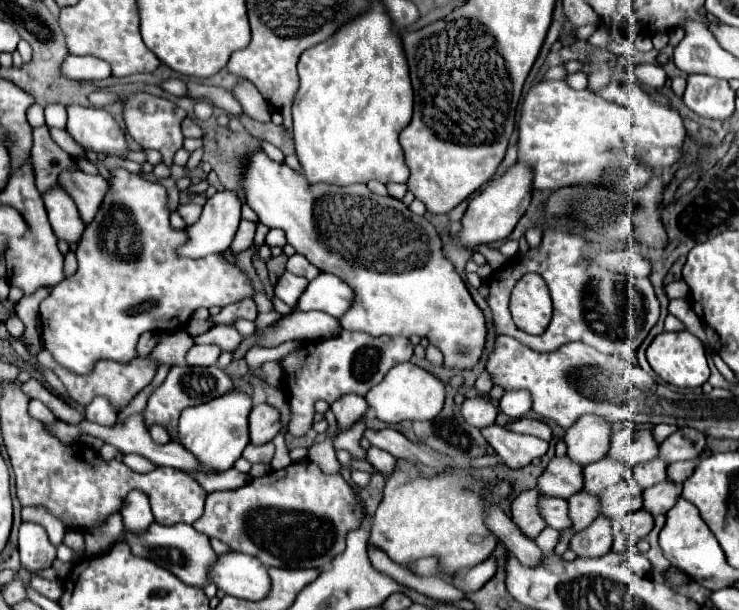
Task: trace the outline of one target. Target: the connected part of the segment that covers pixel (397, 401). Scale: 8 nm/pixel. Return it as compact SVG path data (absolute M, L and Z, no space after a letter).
M404 362L404 364L396 364L396 368L392 368L380 384L372 386L372 390L368 390L364 398L368 402L368 408L374 412L374 416L386 424L398 424L402 420L424 422L436 418L436 414L442 410L444 384L426 370L414 366L412 362Z

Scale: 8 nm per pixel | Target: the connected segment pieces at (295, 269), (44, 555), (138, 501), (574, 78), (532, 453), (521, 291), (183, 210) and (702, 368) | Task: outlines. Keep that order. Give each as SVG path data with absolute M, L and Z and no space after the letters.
M294 254L292 258L288 258L286 270L292 272L292 274L296 274L296 276L304 276L308 280L314 280L320 274L320 270L316 266L312 266L302 254Z
M24 522L20 526L18 550L20 550L22 568L26 568L32 574L50 568L52 562L56 560L56 548L48 542L44 528L30 522Z
M138 490L128 494L120 514L122 514L122 522L124 522L124 532L130 532L130 534L142 534L154 522L148 498L146 498L146 494L142 494Z
M582 72L570 74L566 76L566 84L568 84L570 88L574 88L574 90L584 90L588 85L587 76L582 74Z
M488 426L482 430L488 444L500 454L502 462L510 468L524 468L534 458L546 454L546 442L536 436L520 436L516 432L504 430L504 426Z
M540 274L522 276L510 297L510 312L523 331L540 335L548 327L553 307L550 292Z
M178 204L178 208L176 208L176 212L184 218L184 222L190 226L190 224L194 224L196 222L196 218L200 216L200 206L196 206L196 204Z
M682 330L682 332L662 332L654 338L654 342L650 344L646 358L652 366L652 370L668 384L678 386L678 388L698 388L704 382L708 382L710 376L710 368L706 362L706 352L702 342L692 336L690 332Z

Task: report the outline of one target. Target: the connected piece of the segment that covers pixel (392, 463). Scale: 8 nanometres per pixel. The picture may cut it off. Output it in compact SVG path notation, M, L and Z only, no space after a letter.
M370 448L368 450L368 462L378 470L382 472L384 476L390 476L394 470L396 470L396 464L398 464L398 458L394 458L392 454L388 454L386 450L380 450L380 448Z

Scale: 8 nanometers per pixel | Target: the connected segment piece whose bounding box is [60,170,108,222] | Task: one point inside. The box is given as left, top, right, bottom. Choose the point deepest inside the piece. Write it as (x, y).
(87, 191)

